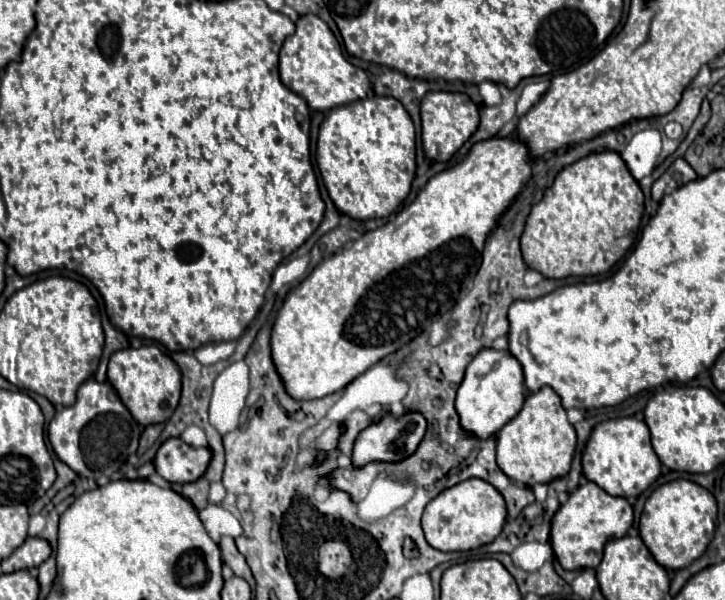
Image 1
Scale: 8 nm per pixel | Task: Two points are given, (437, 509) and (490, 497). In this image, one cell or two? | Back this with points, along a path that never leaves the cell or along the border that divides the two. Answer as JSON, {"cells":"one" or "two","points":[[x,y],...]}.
{"cells":"one","points":[[437,506],[450,509],[459,504]]}

